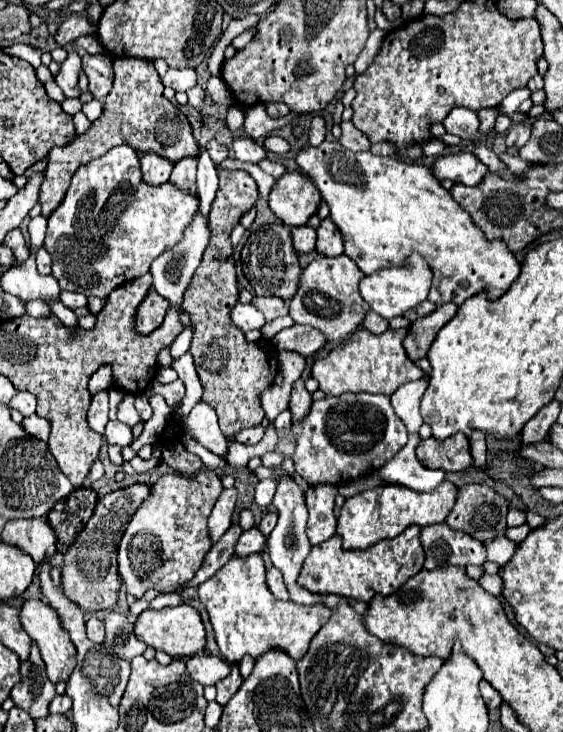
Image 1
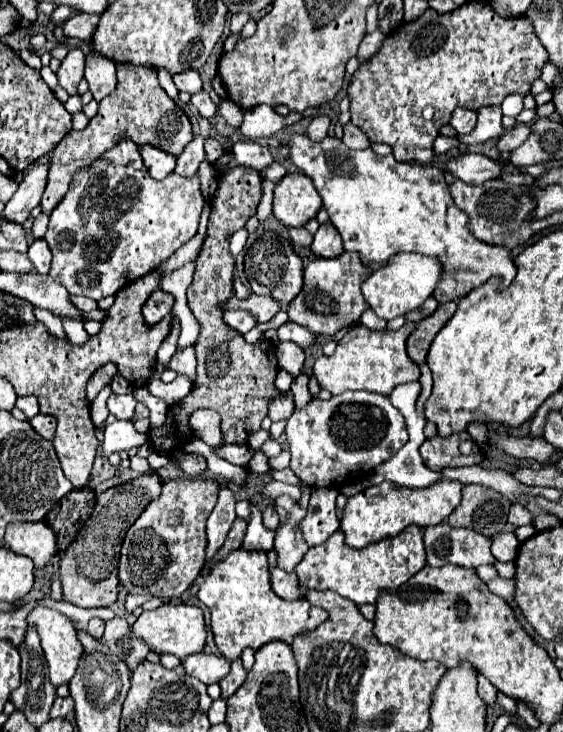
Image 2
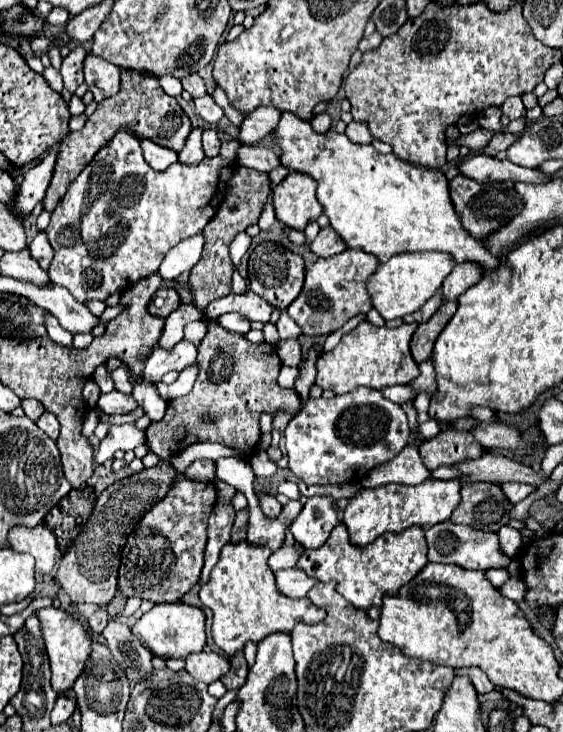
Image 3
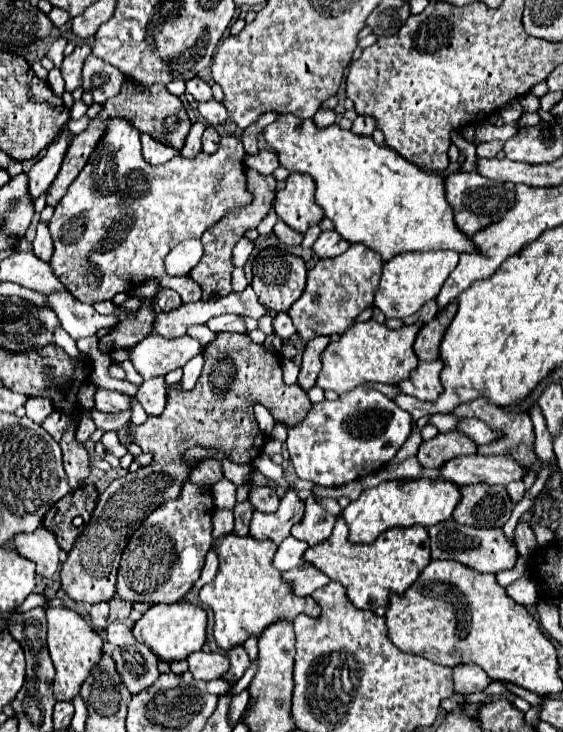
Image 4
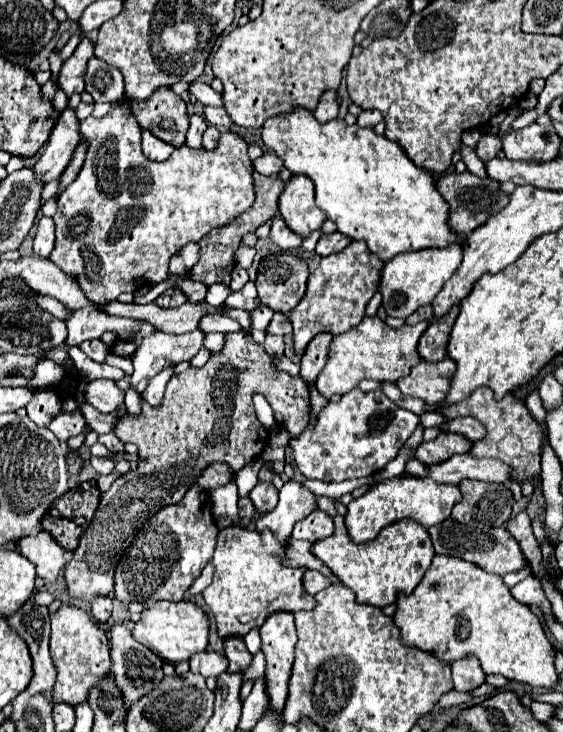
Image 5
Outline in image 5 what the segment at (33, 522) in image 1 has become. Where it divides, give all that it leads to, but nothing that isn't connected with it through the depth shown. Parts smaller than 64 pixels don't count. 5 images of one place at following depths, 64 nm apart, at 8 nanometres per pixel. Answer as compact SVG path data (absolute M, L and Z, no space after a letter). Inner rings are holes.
M44 530L38 536L22 538L20 552L36 566L36 574L46 582L54 582L68 562L64 548Z

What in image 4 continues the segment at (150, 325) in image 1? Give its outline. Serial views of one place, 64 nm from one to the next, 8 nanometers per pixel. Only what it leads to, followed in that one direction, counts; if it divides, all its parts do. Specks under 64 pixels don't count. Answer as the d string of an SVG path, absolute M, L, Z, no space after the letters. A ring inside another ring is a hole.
M162 288L158 292L158 296L154 298L154 310L162 310L162 312L168 312L168 310L174 310L182 304L182 298L178 292L174 290L168 290L168 288Z

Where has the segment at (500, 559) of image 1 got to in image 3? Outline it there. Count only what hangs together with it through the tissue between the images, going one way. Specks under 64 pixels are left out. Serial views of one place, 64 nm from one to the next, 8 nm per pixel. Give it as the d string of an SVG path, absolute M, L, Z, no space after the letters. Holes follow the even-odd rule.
M504 526L504 528L498 530L498 536L500 536L502 550L506 550L510 558L516 558L518 552L520 552L520 542L522 542L520 532L516 528L512 528L512 526Z

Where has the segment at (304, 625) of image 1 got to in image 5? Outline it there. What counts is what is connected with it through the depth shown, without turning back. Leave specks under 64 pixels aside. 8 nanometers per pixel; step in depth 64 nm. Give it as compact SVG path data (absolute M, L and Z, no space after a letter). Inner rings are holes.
M228 526L218 532L218 544L214 550L214 580L202 592L206 606L216 618L220 638L244 636L256 626L262 626L266 616L276 610L312 610L314 596L304 592L304 566L284 564L284 546L272 536L272 532L256 532L254 528Z

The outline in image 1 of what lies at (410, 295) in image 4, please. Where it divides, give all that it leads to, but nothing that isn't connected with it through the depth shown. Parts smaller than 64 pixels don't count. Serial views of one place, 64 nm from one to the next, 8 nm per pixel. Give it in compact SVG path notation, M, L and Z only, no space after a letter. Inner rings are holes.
M412 254L402 266L384 268L366 276L360 282L360 294L376 314L380 314L386 320L392 320L424 302L428 298L430 286L432 286L432 268L428 268L428 262L422 260L422 256Z

